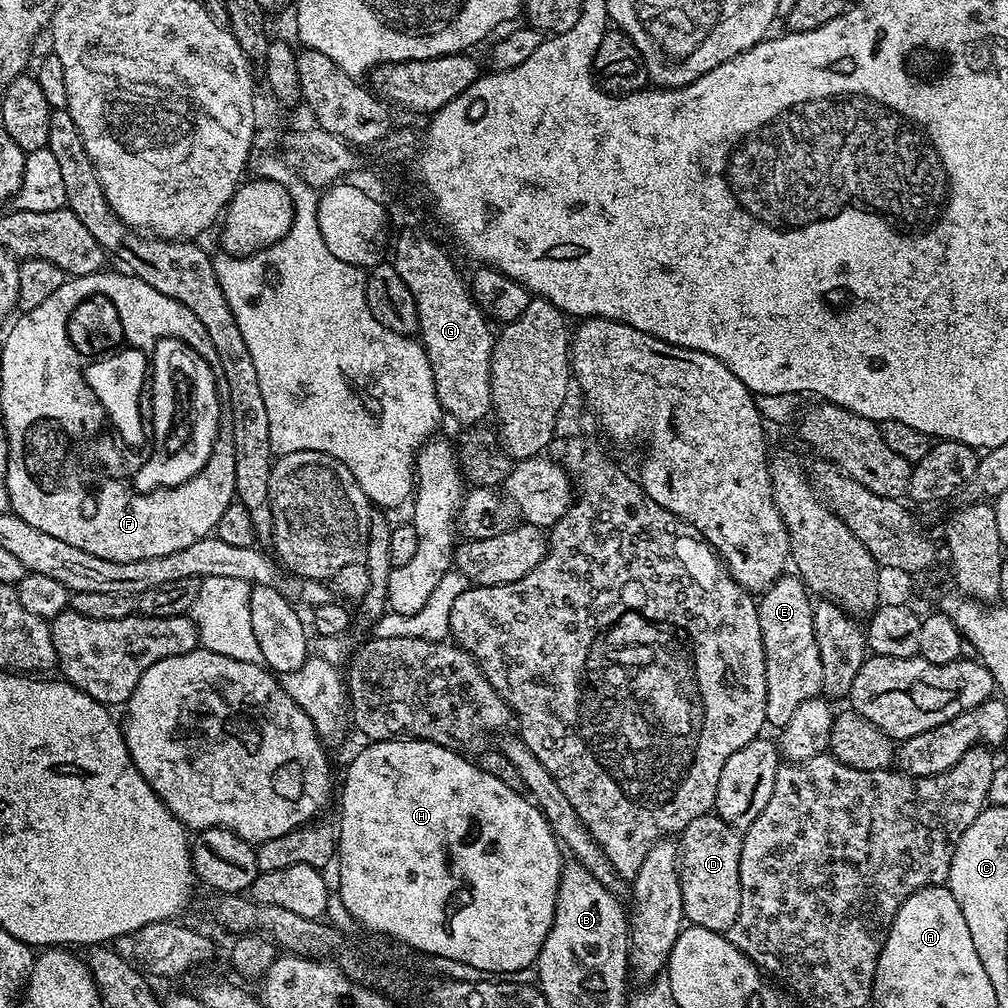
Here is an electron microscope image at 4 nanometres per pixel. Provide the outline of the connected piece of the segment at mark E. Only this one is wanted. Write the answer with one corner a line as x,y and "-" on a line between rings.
785,574
759,593
756,609
766,658
766,721
779,730
790,722
802,702
817,699
824,690
812,617
814,600
799,575

